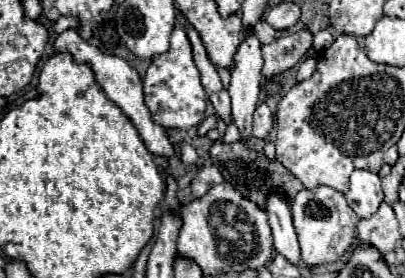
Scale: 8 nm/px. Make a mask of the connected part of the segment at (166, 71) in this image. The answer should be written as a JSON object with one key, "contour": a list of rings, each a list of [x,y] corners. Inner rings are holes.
{"contour":[[[173,29],[171,49],[151,61],[147,75],[143,79],[143,91],[145,91],[145,103],[153,113],[153,121],[165,129],[169,127],[189,129],[205,119],[203,113],[205,113],[207,97],[199,81],[199,71],[191,57],[191,45],[185,35],[185,29]]]}

